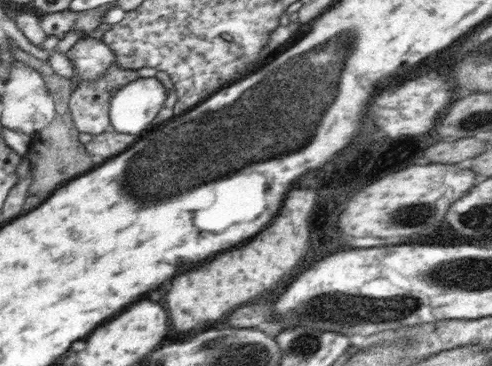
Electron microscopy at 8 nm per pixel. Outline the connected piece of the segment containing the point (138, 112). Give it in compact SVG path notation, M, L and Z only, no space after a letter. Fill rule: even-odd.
M137 78L118 88L111 102L111 128L139 134L155 118L165 97L165 89L155 78Z

